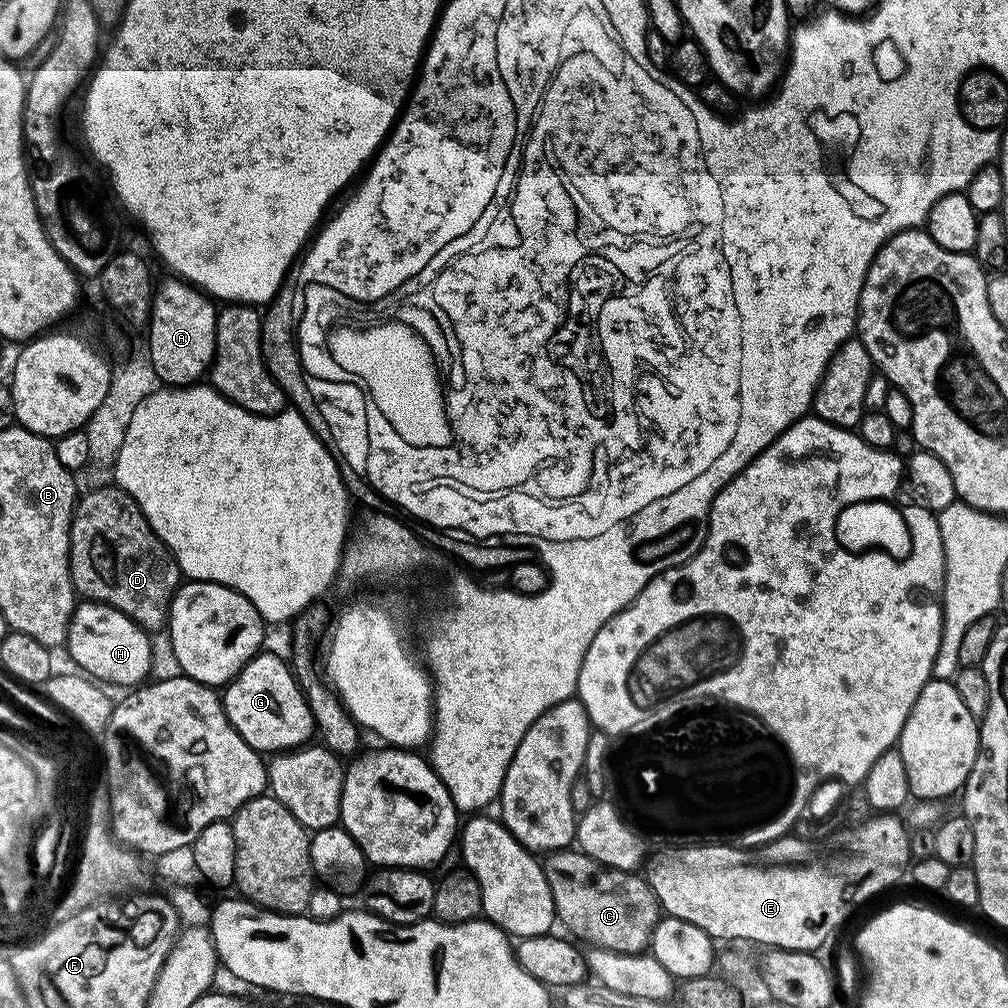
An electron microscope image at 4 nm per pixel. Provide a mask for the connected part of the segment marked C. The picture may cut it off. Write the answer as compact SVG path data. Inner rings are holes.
M572 846L547 853L542 867L550 886L556 920L564 923L573 937L585 940L585 945L615 952L640 954L651 945L662 909L643 875L607 868Z

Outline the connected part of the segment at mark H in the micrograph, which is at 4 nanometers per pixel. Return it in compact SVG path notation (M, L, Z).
M84 602L72 611L72 618L68 625L66 651L68 650L71 658L76 660L80 667L88 668L87 675L93 681L105 682L104 680L109 680L112 684L139 686L149 679L152 671L152 643L149 633L135 624L129 616L118 611L117 608L112 608L108 604Z

